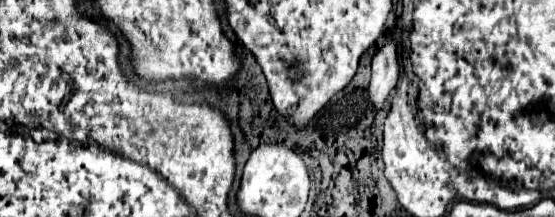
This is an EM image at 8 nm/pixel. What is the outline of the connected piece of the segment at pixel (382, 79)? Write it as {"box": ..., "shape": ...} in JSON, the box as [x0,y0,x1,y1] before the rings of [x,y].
{"box":[369,40,399,108],"shape":[[[387,40],[387,44],[379,48],[379,52],[373,56],[371,68],[373,68],[373,74],[369,82],[369,96],[375,108],[383,108],[387,94],[395,88],[399,78],[397,44],[393,40]]]}

